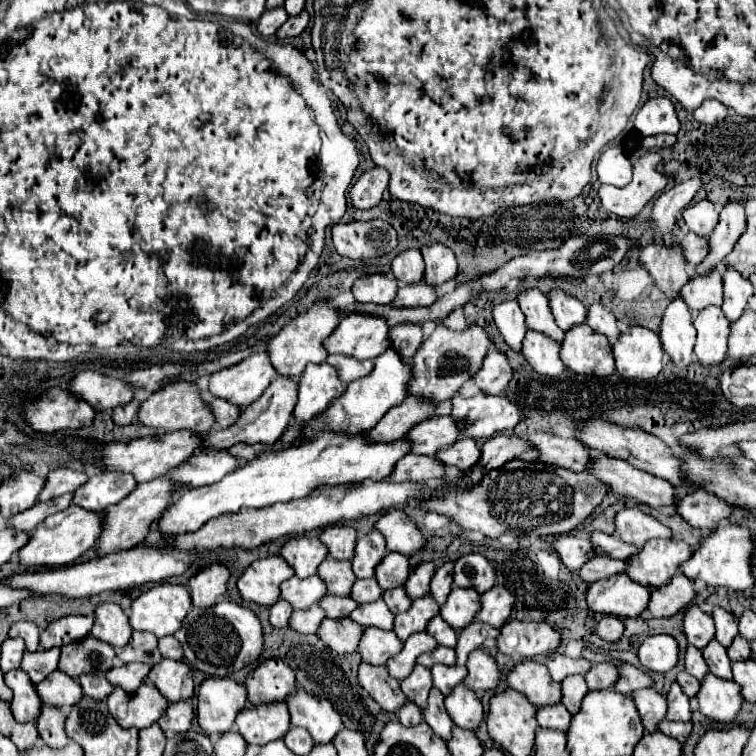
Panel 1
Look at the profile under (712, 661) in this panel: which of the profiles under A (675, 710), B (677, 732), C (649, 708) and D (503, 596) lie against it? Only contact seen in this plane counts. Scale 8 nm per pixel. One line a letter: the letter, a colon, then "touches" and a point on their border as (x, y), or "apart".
A: apart
B: apart
C: apart
D: apart

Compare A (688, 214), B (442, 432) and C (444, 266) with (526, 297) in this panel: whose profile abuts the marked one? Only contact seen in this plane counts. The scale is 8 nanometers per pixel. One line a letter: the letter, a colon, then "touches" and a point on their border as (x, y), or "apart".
A: apart
B: apart
C: apart

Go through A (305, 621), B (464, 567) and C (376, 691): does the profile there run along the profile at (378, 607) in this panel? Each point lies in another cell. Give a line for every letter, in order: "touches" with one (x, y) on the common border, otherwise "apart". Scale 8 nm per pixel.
A: apart
B: apart
C: apart

